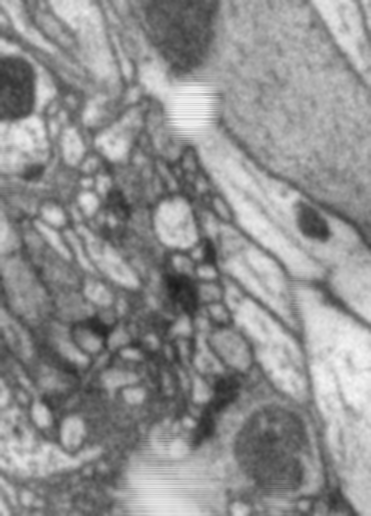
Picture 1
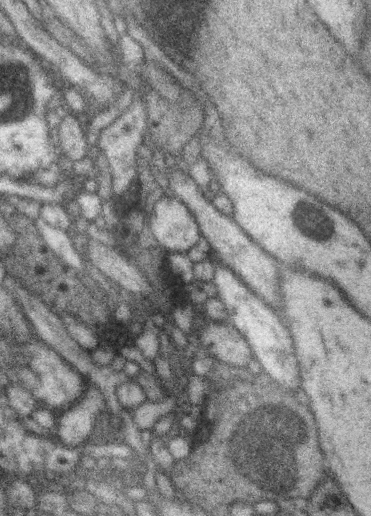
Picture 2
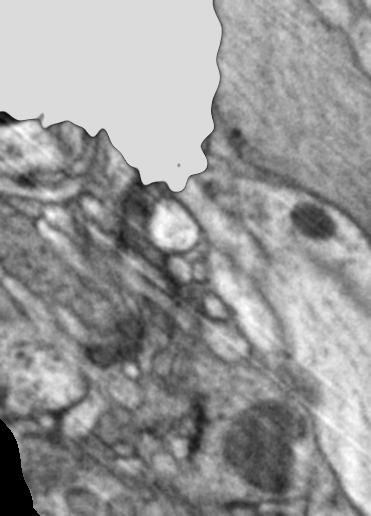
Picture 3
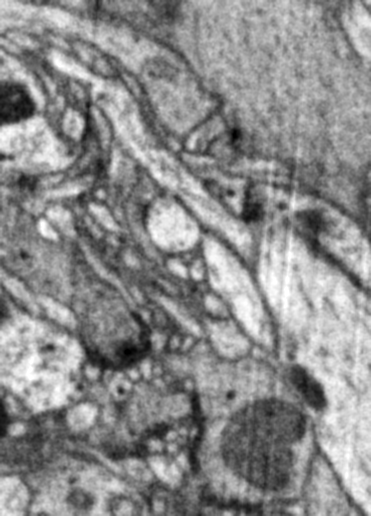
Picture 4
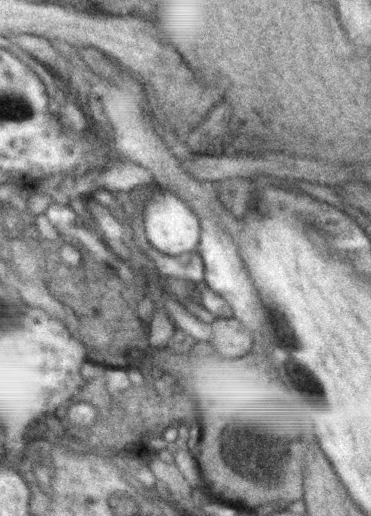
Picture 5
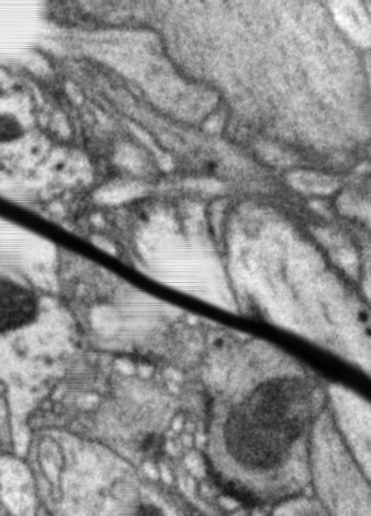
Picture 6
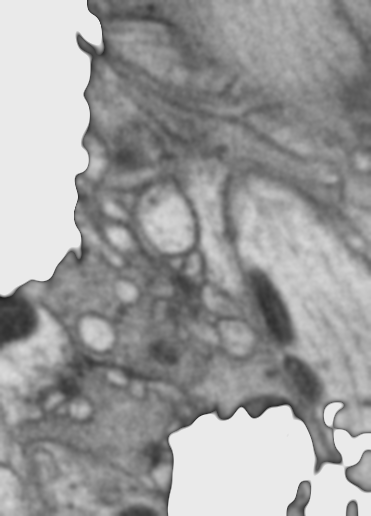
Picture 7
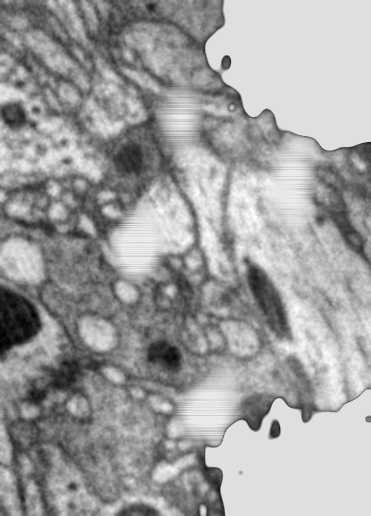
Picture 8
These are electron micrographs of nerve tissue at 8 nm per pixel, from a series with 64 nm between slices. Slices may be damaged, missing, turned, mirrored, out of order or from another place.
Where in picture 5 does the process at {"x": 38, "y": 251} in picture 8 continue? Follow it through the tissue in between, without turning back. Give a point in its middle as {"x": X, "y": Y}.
{"x": 31, "y": 289}

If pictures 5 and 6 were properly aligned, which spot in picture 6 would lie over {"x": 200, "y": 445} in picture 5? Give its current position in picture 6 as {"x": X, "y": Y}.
{"x": 206, "y": 436}

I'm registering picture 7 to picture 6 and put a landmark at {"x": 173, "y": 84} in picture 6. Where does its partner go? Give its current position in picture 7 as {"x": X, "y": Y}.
{"x": 180, "y": 73}

